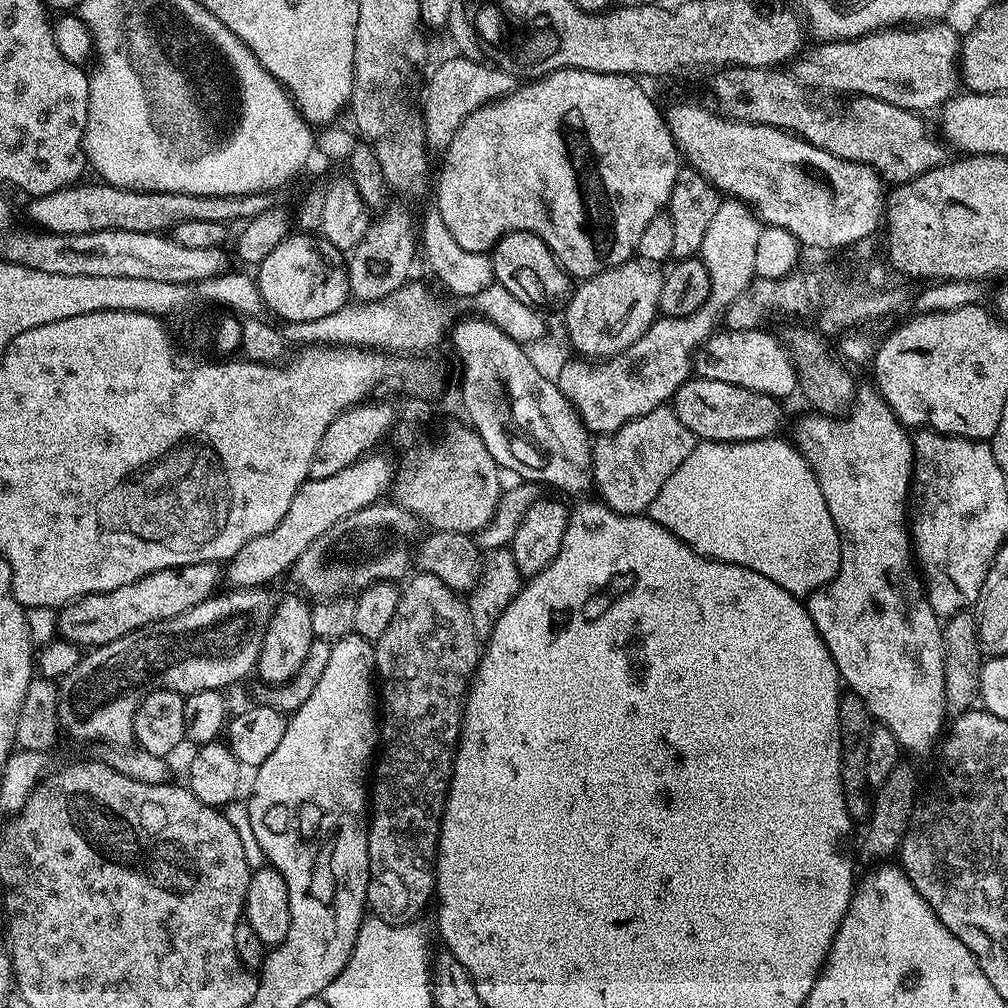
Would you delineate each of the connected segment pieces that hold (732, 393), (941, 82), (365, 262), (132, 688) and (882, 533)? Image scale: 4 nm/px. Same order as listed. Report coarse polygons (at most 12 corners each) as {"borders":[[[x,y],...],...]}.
{"borders":[[[689,378],[676,417],[716,446],[773,437],[777,397]],[[948,22],[805,47],[814,90],[939,109],[962,84]],[[400,208],[381,211],[346,260],[356,302],[409,283],[418,240]],[[221,591],[81,655],[56,693],[80,740],[134,740],[160,688],[228,690],[274,600]],[[875,387],[794,443],[840,531],[806,607],[840,679],[928,752],[944,630],[914,563],[912,436]]]}

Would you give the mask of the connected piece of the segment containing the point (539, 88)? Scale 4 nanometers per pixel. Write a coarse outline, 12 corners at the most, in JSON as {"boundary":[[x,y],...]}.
{"boundary":[[635,76],[474,110],[434,206],[572,278],[633,259],[682,157]]}

